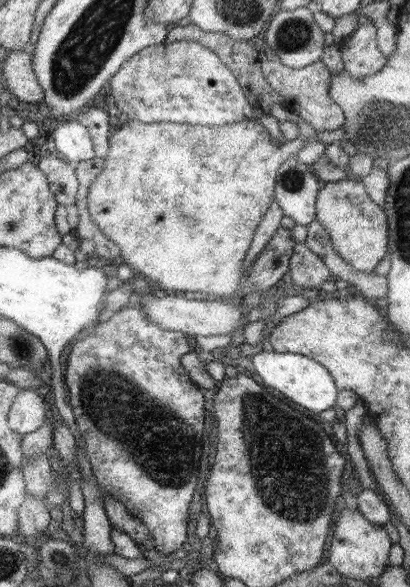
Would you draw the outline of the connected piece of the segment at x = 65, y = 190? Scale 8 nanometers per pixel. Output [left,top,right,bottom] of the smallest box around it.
[36,154,78,206]

